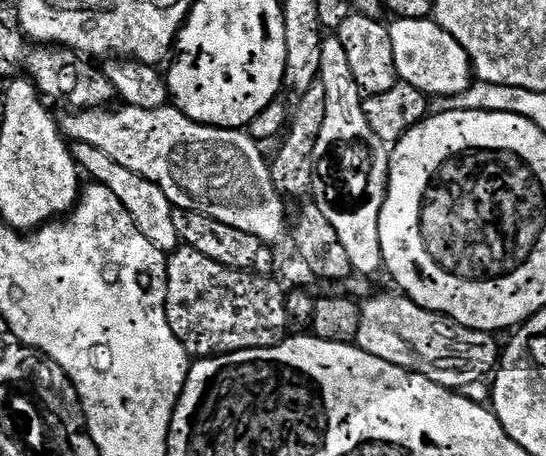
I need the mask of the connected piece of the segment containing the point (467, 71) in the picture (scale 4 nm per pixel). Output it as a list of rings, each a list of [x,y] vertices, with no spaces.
[[[401,17],[388,25],[388,34],[390,43],[394,46],[394,67],[399,80],[410,83],[410,87],[418,87],[418,91],[431,95],[433,98],[459,93],[461,89],[471,87],[474,80],[472,60],[466,55],[462,43],[458,43],[458,39],[454,39],[454,35],[450,35],[450,31],[446,31],[434,19]]]

